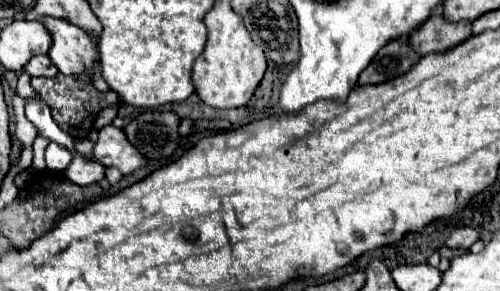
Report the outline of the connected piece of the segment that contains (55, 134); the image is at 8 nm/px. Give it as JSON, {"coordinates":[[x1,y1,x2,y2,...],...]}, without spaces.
{"coordinates":[[39,100,39,102,27,102,27,104,25,104,25,116,27,116,27,120,37,128,39,136,61,143,75,153,74,139,71,138,69,134,65,134,65,132,53,122,51,112,49,112,49,106,47,106,45,102,41,102,41,100]]}

